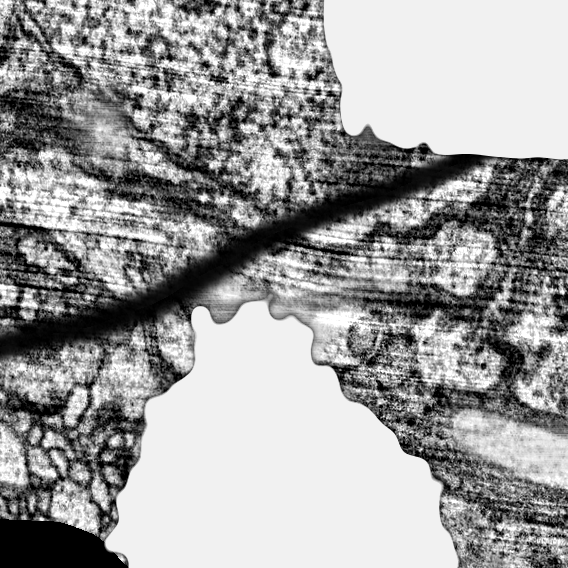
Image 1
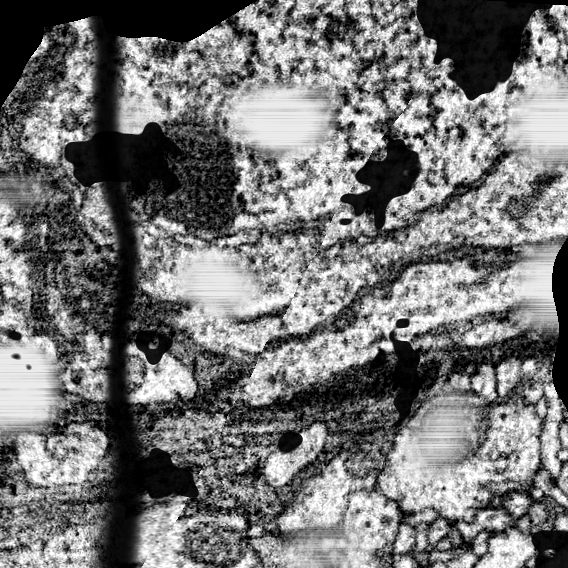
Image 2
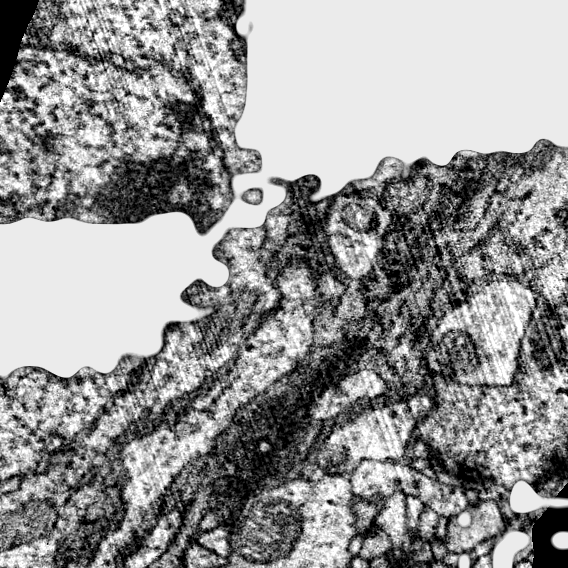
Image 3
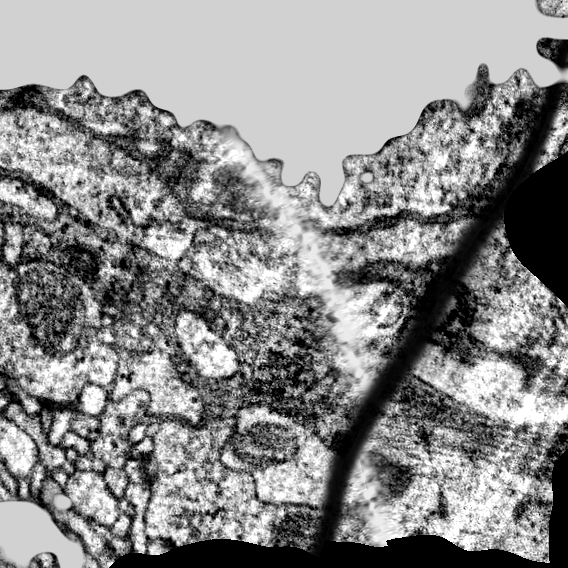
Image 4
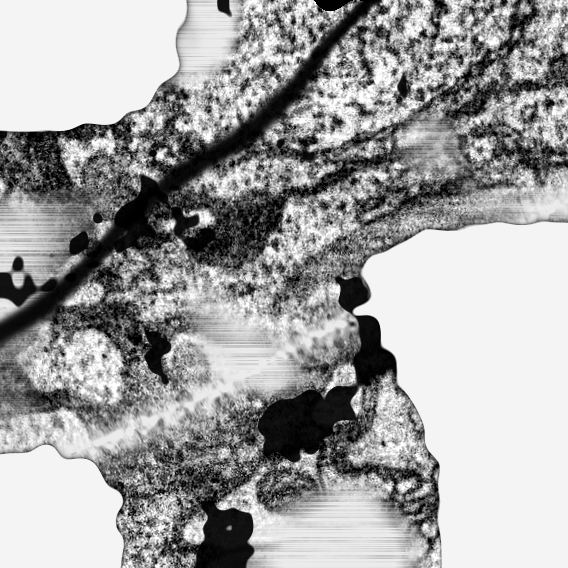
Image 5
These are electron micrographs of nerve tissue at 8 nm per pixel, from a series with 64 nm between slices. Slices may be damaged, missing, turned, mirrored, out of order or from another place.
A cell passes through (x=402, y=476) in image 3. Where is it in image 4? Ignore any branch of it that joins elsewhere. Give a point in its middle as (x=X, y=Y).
(x=114, y=446)

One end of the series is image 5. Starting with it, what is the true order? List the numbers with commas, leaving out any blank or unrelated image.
5, 1, 4, 2, 3

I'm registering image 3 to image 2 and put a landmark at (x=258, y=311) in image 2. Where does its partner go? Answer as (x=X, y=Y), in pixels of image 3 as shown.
(x=265, y=310)

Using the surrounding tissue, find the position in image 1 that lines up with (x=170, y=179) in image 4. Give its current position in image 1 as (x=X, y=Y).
(x=190, y=251)

